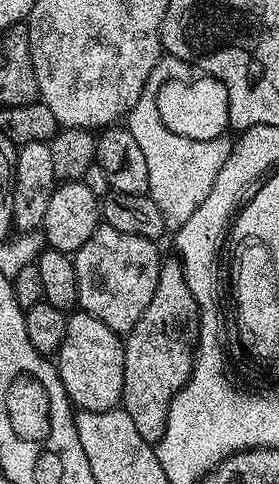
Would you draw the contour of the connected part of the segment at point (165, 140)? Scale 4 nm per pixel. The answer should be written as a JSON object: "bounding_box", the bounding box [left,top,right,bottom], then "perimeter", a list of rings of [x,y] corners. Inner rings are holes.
{"bounding_box":[126,56,233,232],"perimeter":[[[162,56],[157,60],[156,74],[150,72],[146,84],[142,88],[142,96],[138,96],[138,104],[126,115],[126,127],[138,140],[142,153],[146,156],[146,165],[150,171],[150,188],[148,194],[158,204],[164,217],[164,229],[174,232],[194,216],[194,212],[210,196],[210,188],[214,188],[214,179],[218,176],[222,164],[226,164],[226,156],[230,156],[233,139],[223,136],[212,140],[190,140],[176,135],[163,123],[158,106],[152,106],[152,94],[159,94],[164,86],[164,78],[172,81],[172,74],[180,74],[183,70],[188,75],[194,67],[190,62],[183,62],[171,56]]]}

